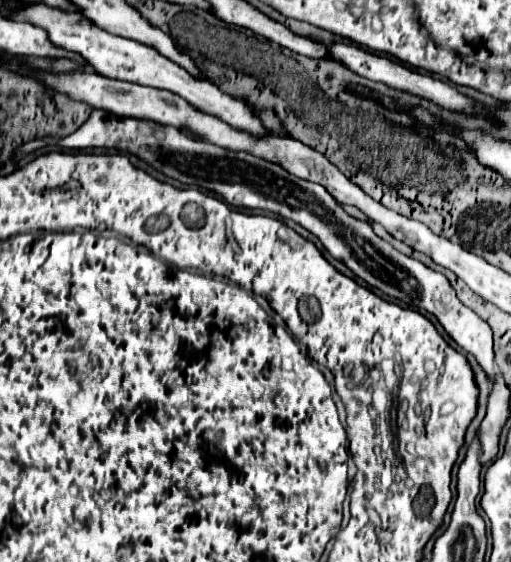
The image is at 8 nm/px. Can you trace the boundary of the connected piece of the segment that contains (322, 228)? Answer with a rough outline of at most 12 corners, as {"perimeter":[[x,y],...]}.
{"perimeter":[[93,110],[69,150],[135,154],[289,218],[383,294],[433,314],[493,380],[491,328],[319,184],[173,126]]}

